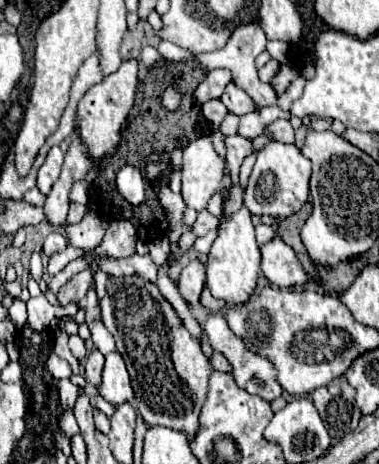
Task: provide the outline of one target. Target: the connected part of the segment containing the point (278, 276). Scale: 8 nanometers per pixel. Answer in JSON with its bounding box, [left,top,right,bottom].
[261,237,307,287]

